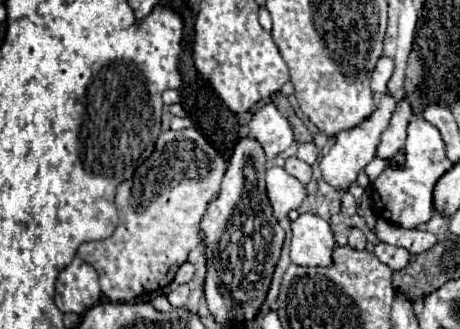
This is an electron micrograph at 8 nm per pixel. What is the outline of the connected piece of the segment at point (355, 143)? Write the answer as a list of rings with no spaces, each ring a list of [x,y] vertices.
[[[387,94],[381,96],[381,104],[379,104],[379,108],[373,112],[373,116],[369,116],[369,118],[367,118],[363,124],[359,124],[357,128],[339,132],[339,134],[335,136],[335,144],[331,146],[331,150],[329,150],[329,152],[321,158],[321,162],[319,162],[319,170],[321,170],[323,180],[325,180],[327,184],[331,184],[333,188],[339,188],[339,190],[347,190],[347,188],[357,180],[357,176],[363,172],[365,164],[373,160],[375,150],[377,150],[377,144],[379,144],[379,138],[381,138],[381,132],[387,128],[395,104],[397,104],[397,98],[387,96]]]

